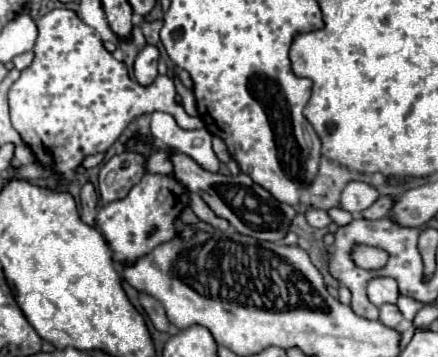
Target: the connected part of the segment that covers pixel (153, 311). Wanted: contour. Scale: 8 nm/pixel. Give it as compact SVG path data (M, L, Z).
M145 293L139 295L139 303L141 303L141 307L145 309L145 313L147 313L149 321L153 323L153 327L155 327L157 331L163 331L163 333L165 333L167 327L169 327L169 321L167 321L167 315L165 315L163 305L159 305L159 301L155 301L153 297L149 297L149 295L145 295Z

